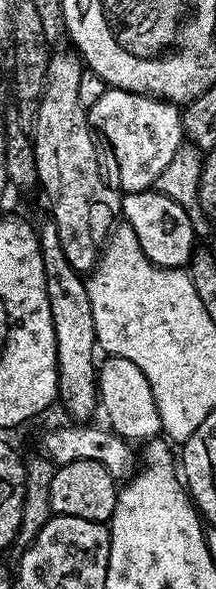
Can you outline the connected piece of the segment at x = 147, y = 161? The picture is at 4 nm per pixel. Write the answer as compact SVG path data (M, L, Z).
M107 88L88 114L91 119L102 121L102 134L118 165L117 185L130 194L150 190L184 141L179 107L165 98L155 98L153 94Z

